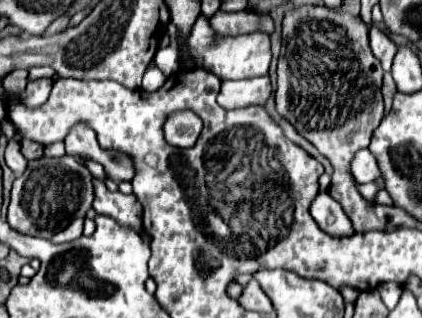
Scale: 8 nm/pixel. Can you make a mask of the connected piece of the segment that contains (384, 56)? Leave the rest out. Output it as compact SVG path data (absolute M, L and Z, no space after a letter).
M379 28L369 30L369 40L371 40L371 50L375 58L381 62L383 70L391 72L391 64L393 64L393 56L397 54L397 46Z

